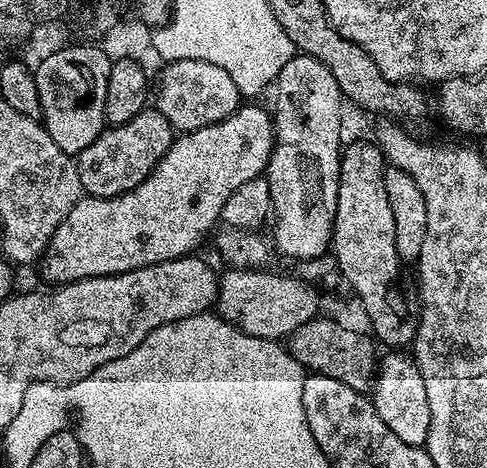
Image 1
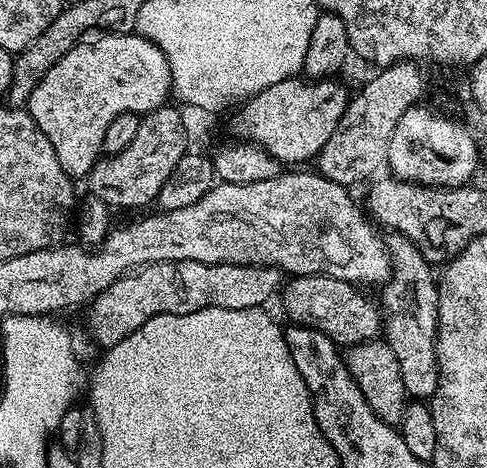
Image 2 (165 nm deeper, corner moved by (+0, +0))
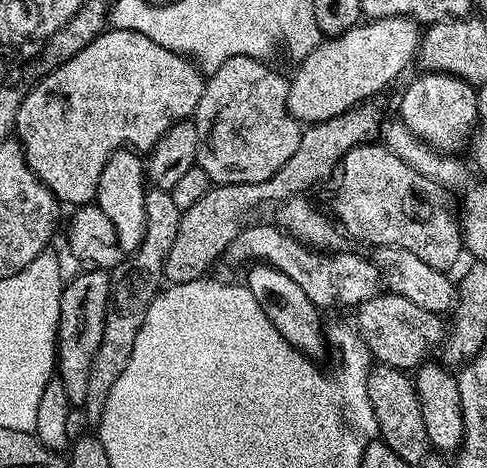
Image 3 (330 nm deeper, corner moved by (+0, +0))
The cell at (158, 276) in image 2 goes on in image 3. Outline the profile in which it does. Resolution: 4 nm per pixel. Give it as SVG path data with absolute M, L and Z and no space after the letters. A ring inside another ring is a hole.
M249 223L238 234L238 238L230 242L223 255L225 261L229 260L232 264L245 263L244 265L249 262L269 264L274 270L286 274L297 286L302 286L304 293L310 297L310 302L314 302L321 310L344 308L347 304L359 306L381 291L382 273L371 259L363 260L352 252L344 252L345 250L322 252L309 248L275 223L256 223Z

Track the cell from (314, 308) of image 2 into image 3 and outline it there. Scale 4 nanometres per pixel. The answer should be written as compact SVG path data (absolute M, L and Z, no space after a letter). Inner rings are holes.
M385 291L365 300L355 309L355 331L364 340L376 364L385 364L401 370L415 370L429 359L432 351L439 349L446 339L446 324L437 313L414 306L410 298Z

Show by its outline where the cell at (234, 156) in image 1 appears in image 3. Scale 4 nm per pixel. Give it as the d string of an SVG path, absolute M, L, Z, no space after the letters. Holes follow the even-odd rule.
M387 16L381 20L368 20L346 30L335 38L321 39L310 54L295 65L296 73L288 80L288 112L301 125L326 122L343 112L349 112L365 102L371 101L387 84L392 84L408 68L408 63L417 59L420 50L421 25L407 16Z

